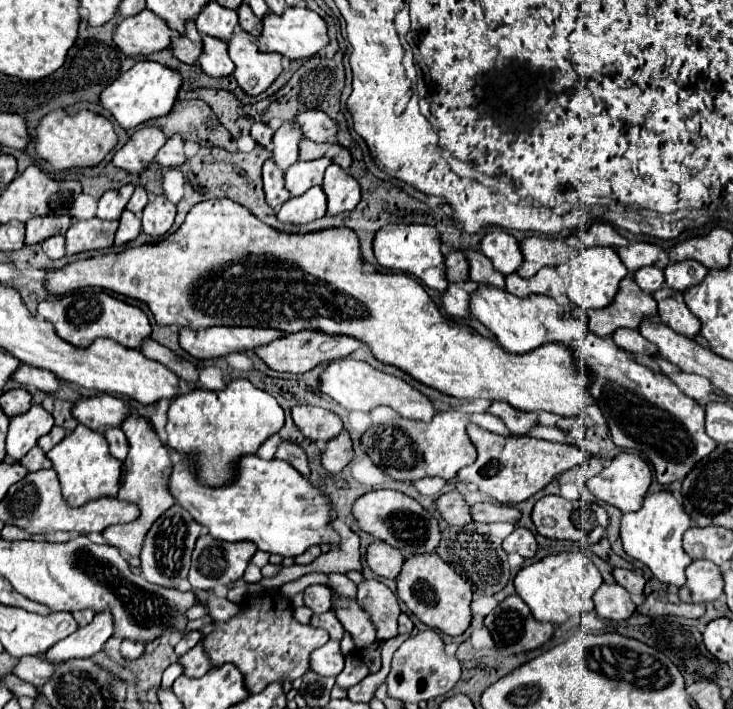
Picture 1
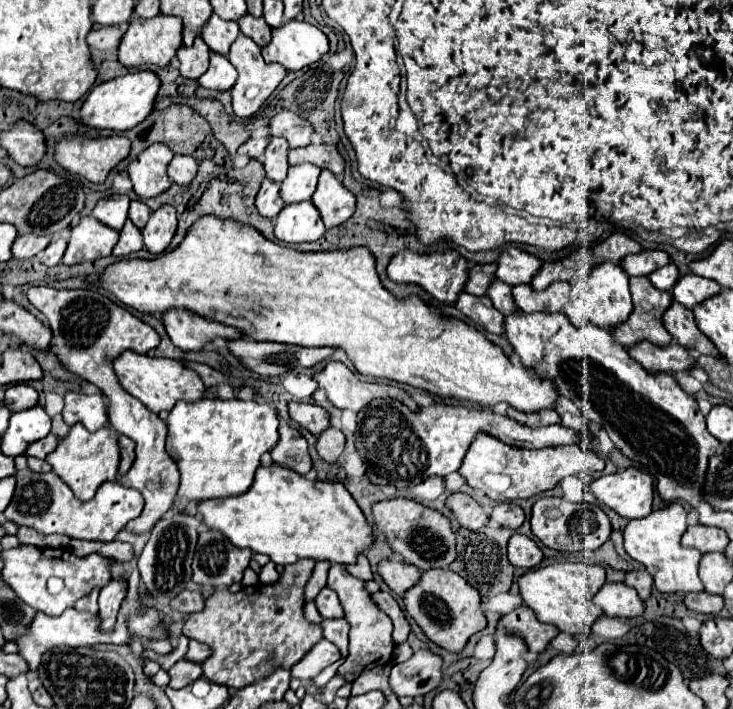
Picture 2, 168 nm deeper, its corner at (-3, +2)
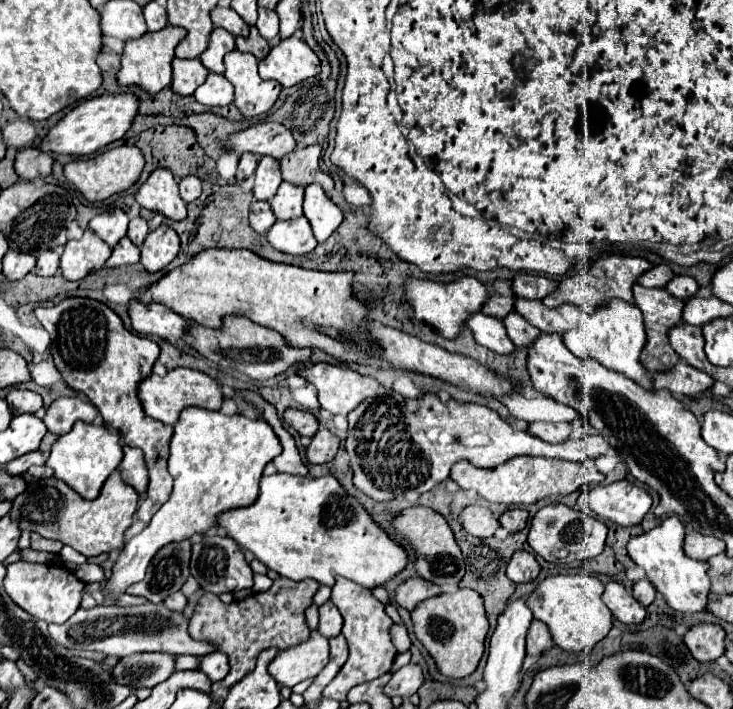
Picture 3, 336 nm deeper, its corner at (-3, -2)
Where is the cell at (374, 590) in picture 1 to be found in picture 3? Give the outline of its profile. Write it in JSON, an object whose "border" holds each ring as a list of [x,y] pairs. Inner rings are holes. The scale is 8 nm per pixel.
{"border":[[[394,625],[394,627],[392,627],[392,643],[396,645],[396,649],[398,649],[400,653],[404,653],[404,651],[410,649],[412,643],[410,643],[410,637],[408,637],[404,625]]]}

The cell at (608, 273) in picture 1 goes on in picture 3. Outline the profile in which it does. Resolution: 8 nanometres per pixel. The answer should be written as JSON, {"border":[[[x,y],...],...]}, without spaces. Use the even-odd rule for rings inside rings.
{"border":[[[620,299],[612,301],[608,303],[608,307],[600,307],[596,313],[588,315],[582,325],[564,333],[562,339],[564,339],[564,345],[572,349],[574,355],[584,357],[584,359],[596,359],[604,367],[620,371],[628,375],[630,379],[634,379],[644,389],[654,391],[652,375],[640,363],[640,351],[646,343],[646,333],[644,333],[644,323],[642,323],[642,315],[638,307],[624,303]]]}

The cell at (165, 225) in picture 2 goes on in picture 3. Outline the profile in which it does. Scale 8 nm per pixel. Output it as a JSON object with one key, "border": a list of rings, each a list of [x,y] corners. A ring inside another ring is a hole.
{"border":[[[160,225],[156,231],[148,233],[146,241],[140,247],[140,263],[146,271],[156,273],[166,269],[168,263],[174,261],[174,257],[180,251],[180,239],[176,231],[168,225]]]}

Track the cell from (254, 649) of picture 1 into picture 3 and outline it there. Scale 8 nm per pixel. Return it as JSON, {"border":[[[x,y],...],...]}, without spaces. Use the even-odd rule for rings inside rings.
{"border":[[[278,577],[268,591],[252,593],[250,597],[246,597],[242,601],[232,601],[230,605],[222,603],[218,599],[218,595],[214,595],[214,593],[204,593],[194,609],[188,631],[194,639],[208,639],[210,643],[216,643],[218,651],[226,653],[230,659],[228,679],[214,683],[212,691],[216,691],[218,687],[232,687],[244,675],[248,675],[248,671],[252,671],[260,651],[264,651],[268,647],[288,649],[288,647],[308,639],[310,629],[306,625],[304,611],[312,605],[312,597],[318,591],[318,587],[320,585],[314,579],[304,579],[300,583],[292,583],[290,579]]]}

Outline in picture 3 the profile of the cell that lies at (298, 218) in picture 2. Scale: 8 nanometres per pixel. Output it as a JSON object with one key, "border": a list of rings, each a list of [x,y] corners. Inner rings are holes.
{"border":[[[304,217],[292,221],[276,221],[266,233],[266,239],[274,249],[290,255],[306,255],[318,245],[316,239],[312,239],[308,219]]]}

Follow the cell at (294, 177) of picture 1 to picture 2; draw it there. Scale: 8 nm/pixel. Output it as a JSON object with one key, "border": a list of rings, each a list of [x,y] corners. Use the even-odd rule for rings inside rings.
{"border":[[[312,163],[290,167],[288,177],[280,183],[280,195],[284,203],[300,203],[300,201],[312,199],[318,185],[320,171],[322,169]]]}

